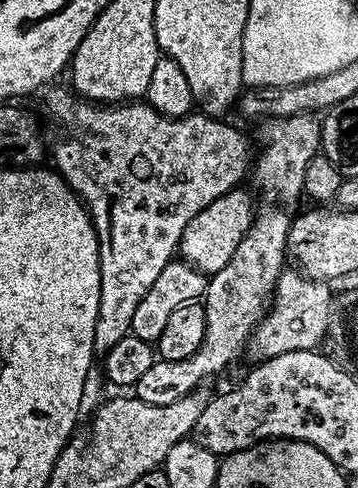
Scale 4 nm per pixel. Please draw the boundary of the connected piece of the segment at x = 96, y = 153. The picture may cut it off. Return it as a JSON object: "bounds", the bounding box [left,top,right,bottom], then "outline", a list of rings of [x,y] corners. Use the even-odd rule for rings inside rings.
{"bounds":[46,90,252,353],"outline":[[[73,90],[54,91],[46,99],[46,111],[52,118],[58,122],[58,127],[62,130],[63,139],[58,144],[53,144],[52,159],[54,155],[53,166],[56,168],[62,180],[77,193],[78,198],[86,204],[86,209],[90,213],[90,219],[94,222],[94,228],[98,234],[98,252],[100,253],[100,309],[98,310],[98,320],[96,321],[96,337],[94,338],[95,352],[105,353],[120,341],[120,337],[130,334],[132,317],[140,306],[140,300],[144,293],[148,293],[148,288],[156,282],[156,277],[160,274],[160,269],[168,265],[170,260],[175,258],[178,242],[182,240],[184,228],[188,226],[188,221],[200,213],[212,201],[216,201],[222,195],[235,190],[242,178],[247,178],[248,172],[252,167],[252,151],[250,155],[250,143],[234,127],[222,123],[221,118],[205,113],[191,113],[183,115],[181,119],[168,119],[165,115],[152,109],[149,103],[145,101],[127,101],[121,105],[95,105],[81,97]]]}

